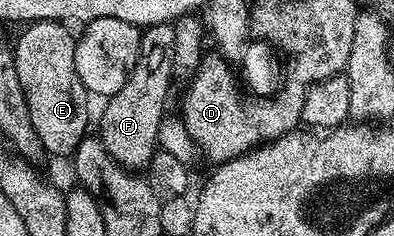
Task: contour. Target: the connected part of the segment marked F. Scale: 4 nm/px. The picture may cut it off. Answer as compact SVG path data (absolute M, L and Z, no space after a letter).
M160 23L154 27L147 27L141 31L141 44L135 65L129 71L127 81L119 93L108 96L104 100L105 108L101 111L101 132L99 138L107 153L120 167L126 169L148 168L154 151L158 150L156 133L162 116L167 113L165 102L169 99L169 82L175 79L172 67L174 56L175 29L172 23Z

